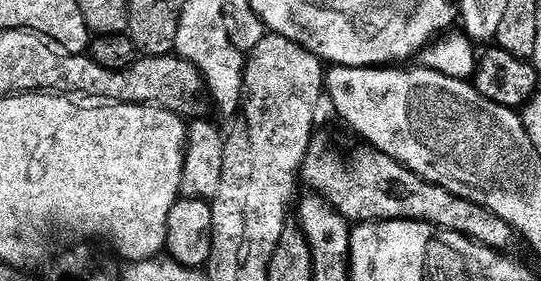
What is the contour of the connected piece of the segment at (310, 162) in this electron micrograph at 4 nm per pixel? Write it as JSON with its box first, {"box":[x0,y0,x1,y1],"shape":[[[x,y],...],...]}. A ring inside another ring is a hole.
{"box":[304,136,515,251],"shape":[[[315,136],[310,142],[310,147],[306,153],[304,164],[304,175],[306,173],[306,185],[317,196],[327,202],[349,223],[365,223],[367,221],[423,221],[429,225],[435,225],[438,229],[447,229],[453,233],[464,235],[473,241],[479,241],[481,245],[486,245],[490,249],[499,251],[505,250],[510,237],[515,236],[515,231],[504,219],[500,219],[492,211],[480,207],[463,197],[452,195],[444,187],[436,183],[424,180],[420,175],[416,175],[406,165],[400,164],[396,159],[384,155],[372,145],[358,143],[355,149],[350,149],[347,153],[341,153],[338,149],[326,149],[324,138]]]}

